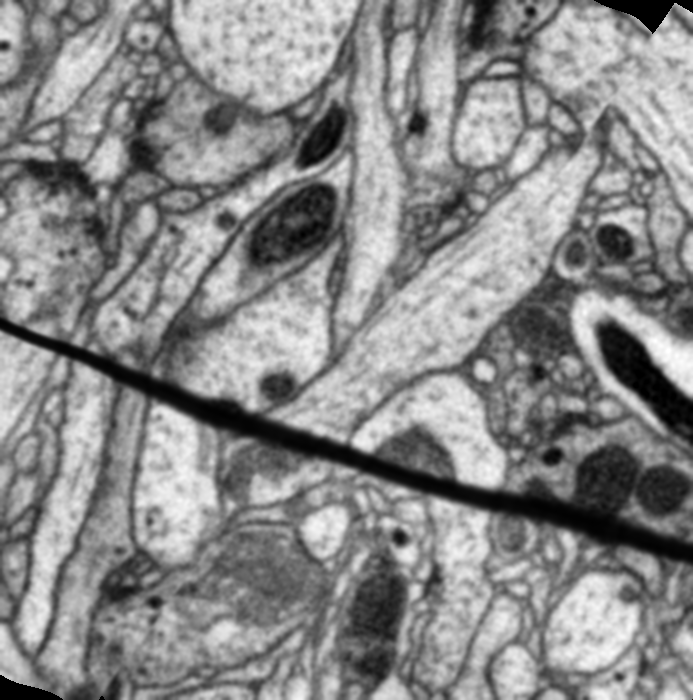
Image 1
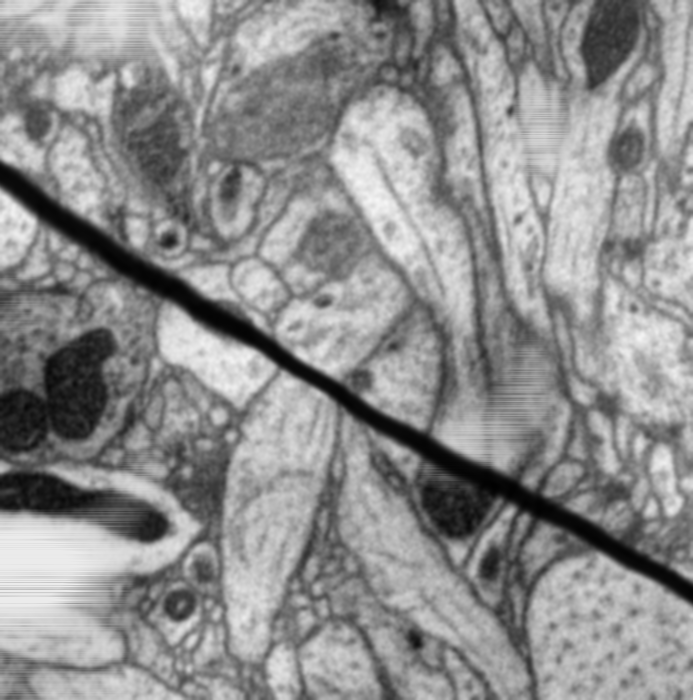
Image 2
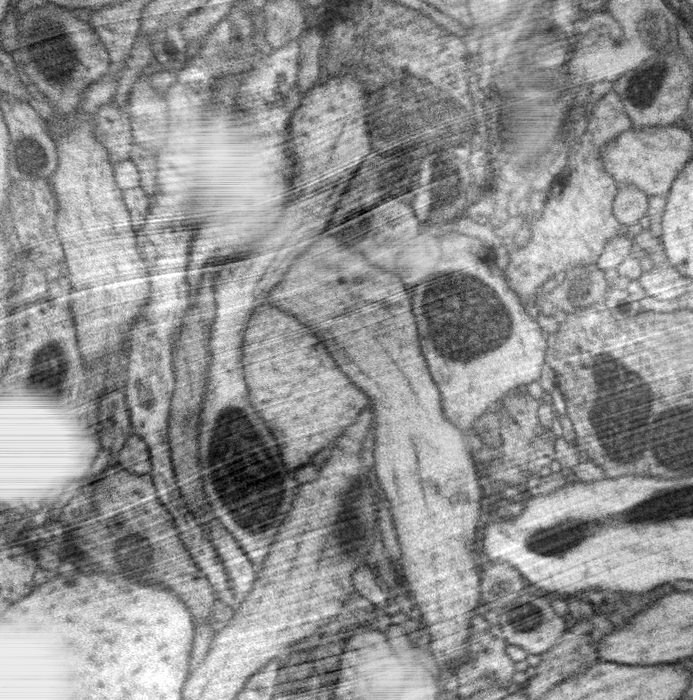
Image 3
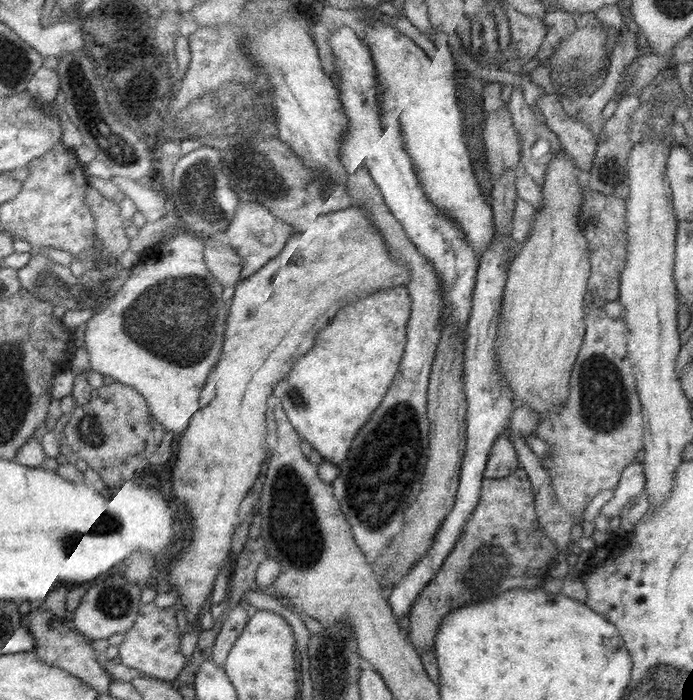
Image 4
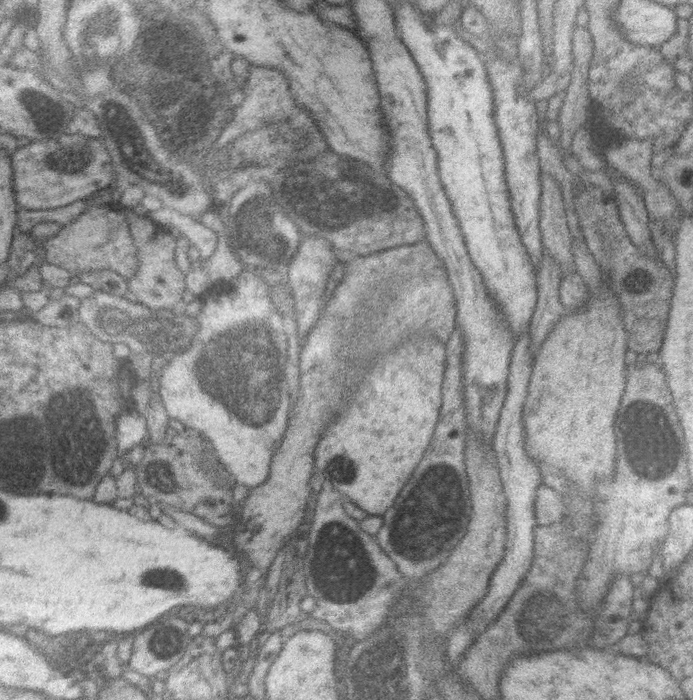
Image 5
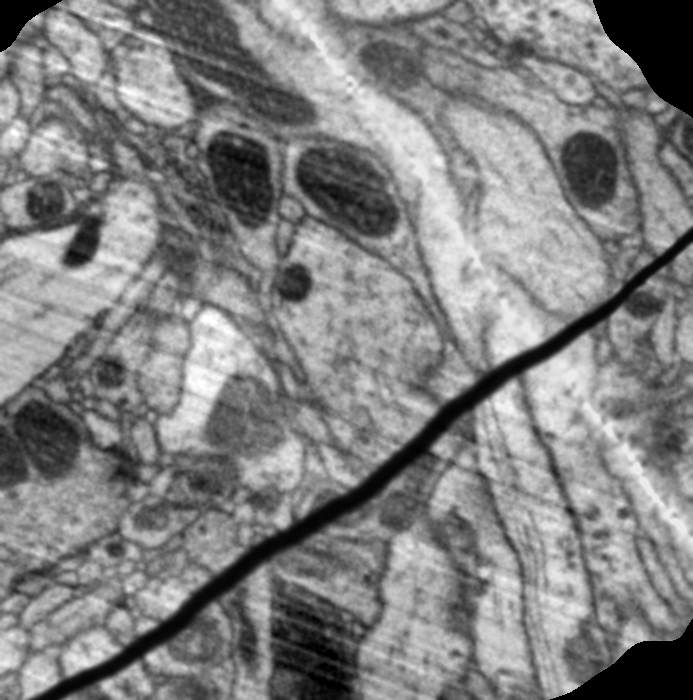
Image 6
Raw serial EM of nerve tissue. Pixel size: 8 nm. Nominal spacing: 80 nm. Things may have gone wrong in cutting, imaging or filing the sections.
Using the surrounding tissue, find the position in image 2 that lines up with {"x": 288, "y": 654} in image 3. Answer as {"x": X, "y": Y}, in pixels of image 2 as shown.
{"x": 437, "y": 650}

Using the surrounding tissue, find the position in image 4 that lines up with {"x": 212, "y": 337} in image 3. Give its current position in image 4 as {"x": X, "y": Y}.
{"x": 439, "y": 327}

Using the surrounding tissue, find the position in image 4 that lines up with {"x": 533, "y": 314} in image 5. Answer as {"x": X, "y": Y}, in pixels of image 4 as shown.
{"x": 494, "y": 261}

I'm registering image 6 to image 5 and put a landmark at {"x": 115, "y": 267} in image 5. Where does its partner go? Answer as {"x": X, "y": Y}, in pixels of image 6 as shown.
{"x": 189, "y": 563}

